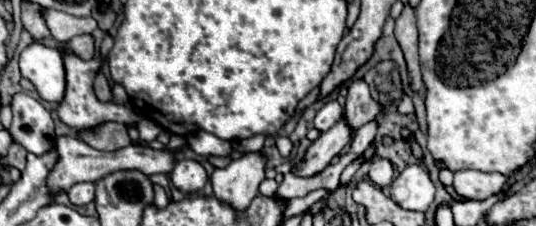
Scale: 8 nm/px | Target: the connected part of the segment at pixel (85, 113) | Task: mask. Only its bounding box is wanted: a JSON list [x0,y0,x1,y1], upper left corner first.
[57,53,141,129]

